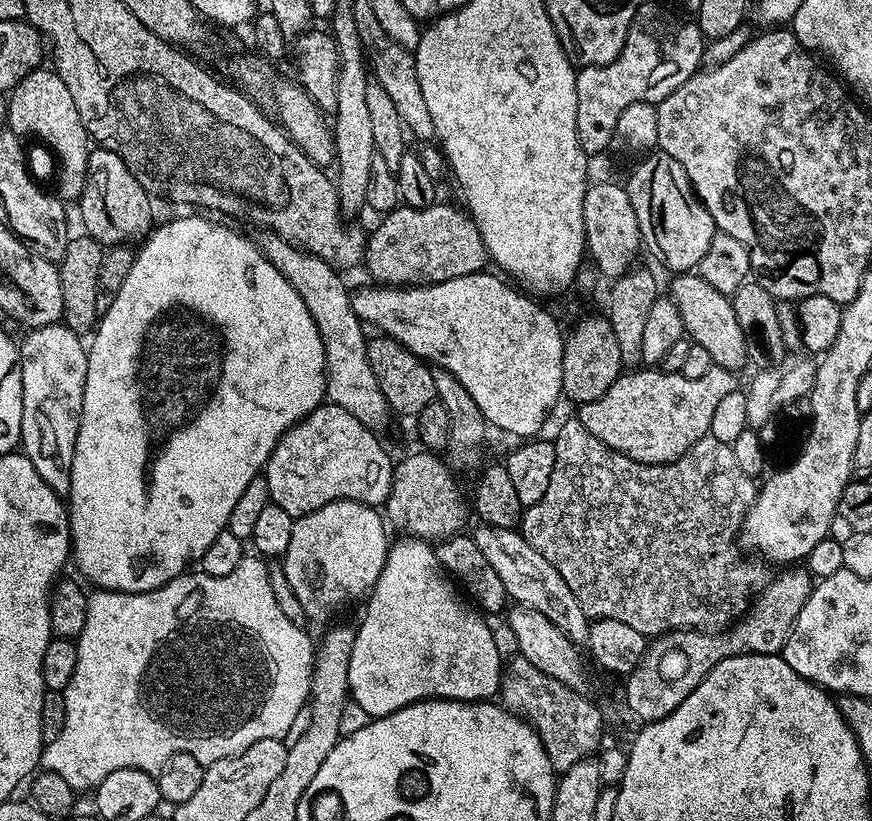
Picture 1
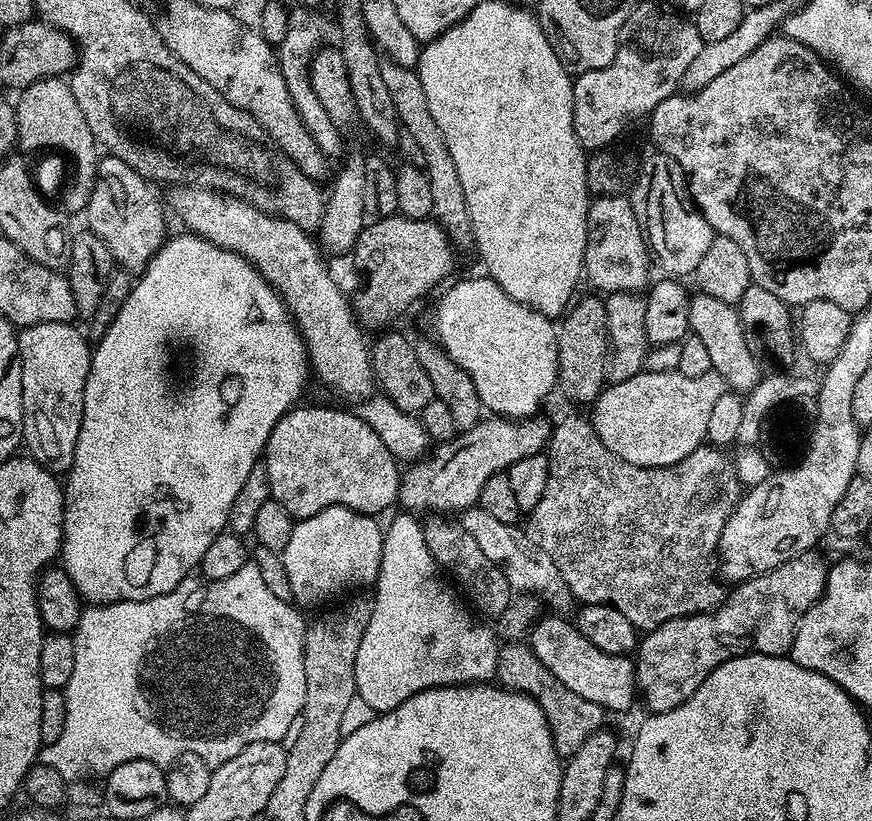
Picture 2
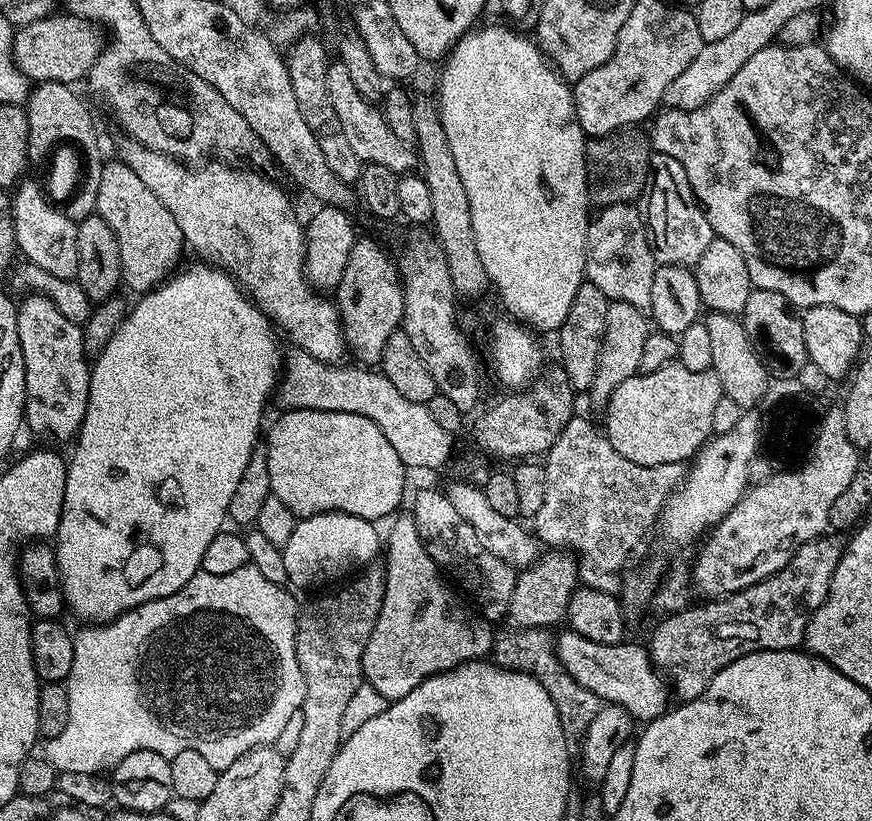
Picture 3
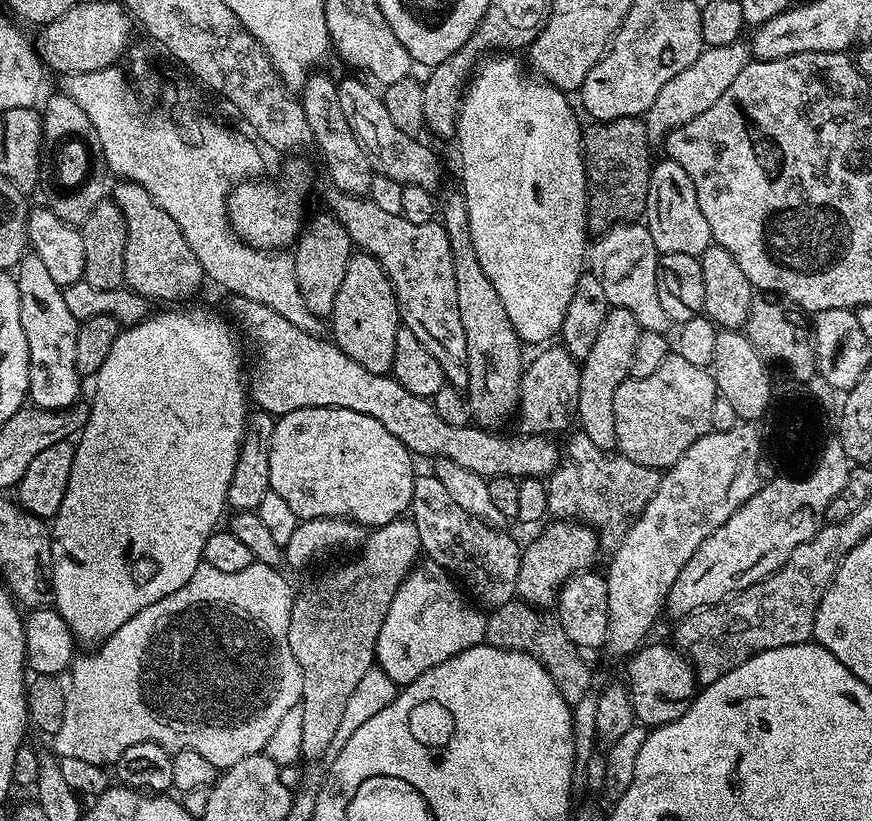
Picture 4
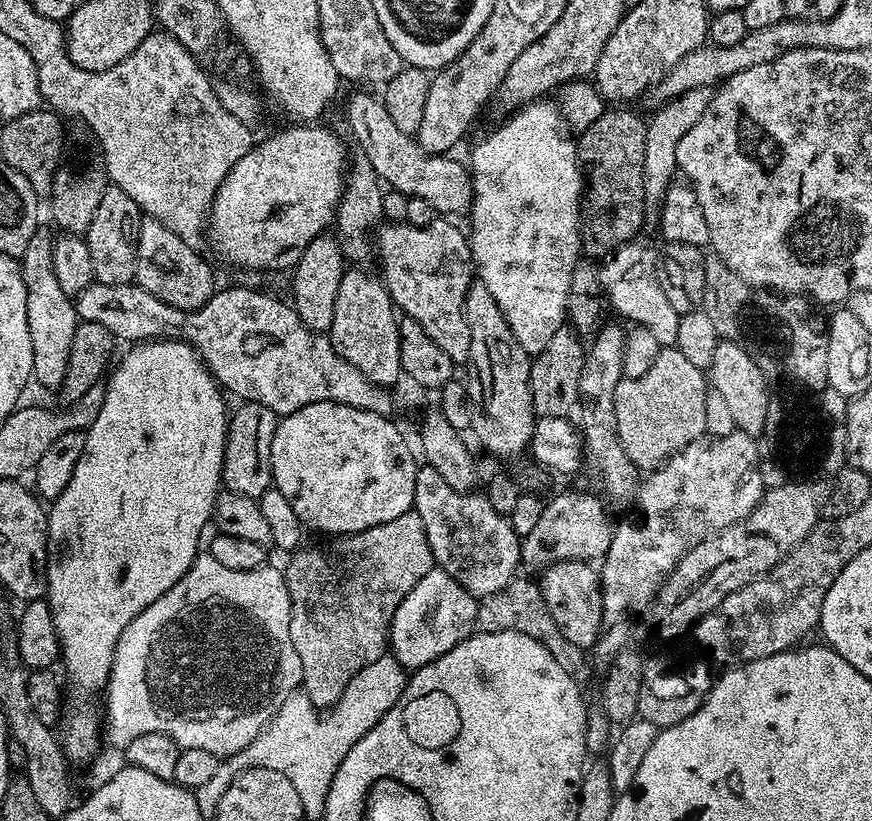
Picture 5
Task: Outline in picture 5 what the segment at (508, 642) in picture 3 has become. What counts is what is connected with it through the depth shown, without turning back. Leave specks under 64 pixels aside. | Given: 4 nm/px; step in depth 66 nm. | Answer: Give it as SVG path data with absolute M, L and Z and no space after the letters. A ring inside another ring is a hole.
M522 576L517 577L510 581L503 593L493 594L483 599L478 605L476 625L479 631L486 633L514 630L516 633L529 634L546 646L562 670L572 675L579 673L578 670L584 664L585 651L563 637L562 630L558 630L557 622L546 606L539 583L533 579L530 581Z

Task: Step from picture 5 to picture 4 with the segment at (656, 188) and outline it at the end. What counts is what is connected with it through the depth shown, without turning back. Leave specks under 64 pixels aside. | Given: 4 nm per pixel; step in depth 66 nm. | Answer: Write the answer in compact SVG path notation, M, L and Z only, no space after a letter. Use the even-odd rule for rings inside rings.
M743 39L735 40L728 46L705 47L694 63L662 86L658 97L645 112L644 121L649 141L654 144L661 143L673 128L680 128L686 122L693 121L703 111L710 110L718 98L726 90L730 90L730 82L734 82L734 78L742 74L748 63L749 45Z

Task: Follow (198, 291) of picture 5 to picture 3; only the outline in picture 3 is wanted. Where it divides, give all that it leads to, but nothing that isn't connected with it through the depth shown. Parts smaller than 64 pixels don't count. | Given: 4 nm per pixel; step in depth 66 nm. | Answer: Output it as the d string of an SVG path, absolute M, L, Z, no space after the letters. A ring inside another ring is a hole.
M119 158L109 159L102 170L102 182L98 182L98 202L95 215L100 216L114 230L118 238L120 278L125 285L143 294L160 287L177 271L180 255L186 252L184 235L174 222L174 214L158 202L158 194L130 170Z

